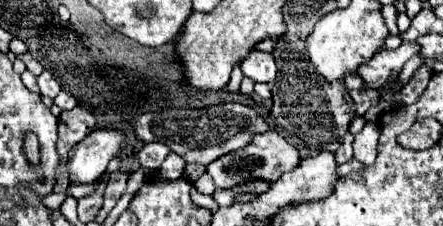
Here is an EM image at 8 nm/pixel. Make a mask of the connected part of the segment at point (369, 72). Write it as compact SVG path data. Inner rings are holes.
M404 40L402 46L396 50L382 48L380 52L376 52L376 56L368 64L364 64L364 68L360 68L358 76L364 78L366 88L378 90L390 80L392 72L400 72L404 64L416 54L420 54L420 44L410 40Z

